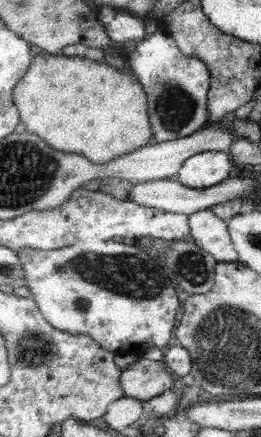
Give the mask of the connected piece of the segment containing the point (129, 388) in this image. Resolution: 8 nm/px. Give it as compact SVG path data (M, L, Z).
M144 356L121 372L121 387L125 389L125 396L143 402L171 390L173 382L162 361L155 362Z

